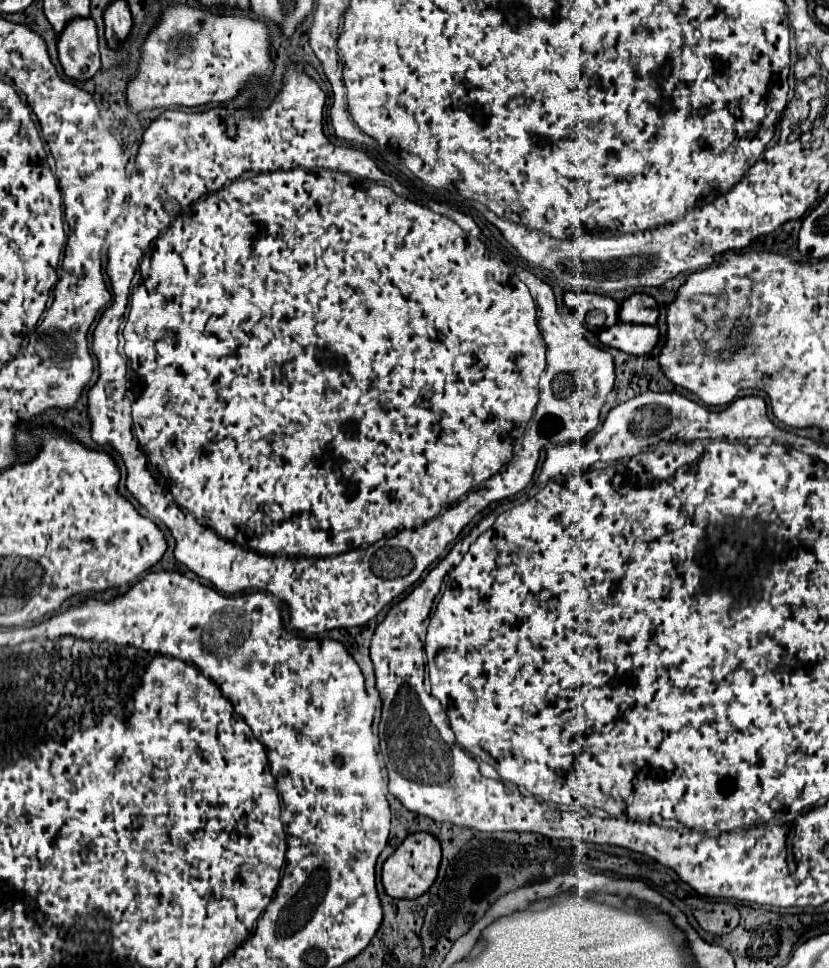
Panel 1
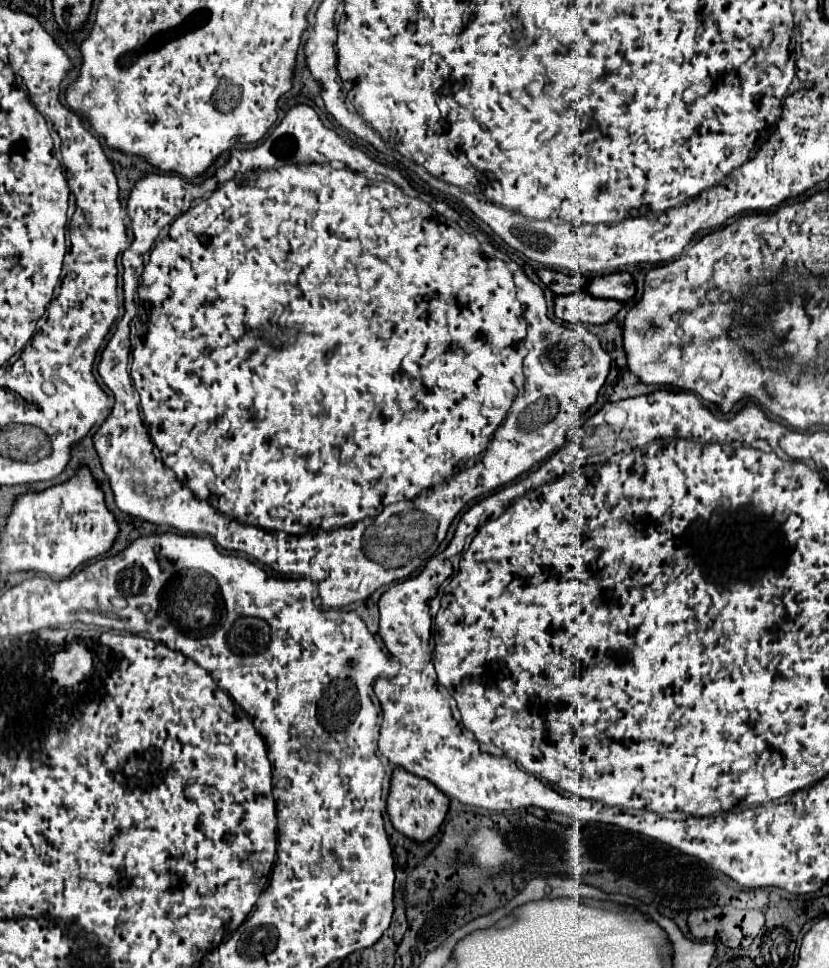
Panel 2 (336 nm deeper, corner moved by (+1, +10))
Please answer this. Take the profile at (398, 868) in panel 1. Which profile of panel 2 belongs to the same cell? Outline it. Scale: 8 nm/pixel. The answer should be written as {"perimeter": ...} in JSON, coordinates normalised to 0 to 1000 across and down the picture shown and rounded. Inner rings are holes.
{"perimeter":[[[474,795],[474,806],[472,806],[472,820],[467,824],[467,841],[472,845],[474,855],[505,870],[513,872],[517,870],[527,860],[530,853],[539,841],[542,835],[542,824],[537,824],[537,820],[532,820],[520,808],[513,808],[498,800],[489,800],[489,795]]]}

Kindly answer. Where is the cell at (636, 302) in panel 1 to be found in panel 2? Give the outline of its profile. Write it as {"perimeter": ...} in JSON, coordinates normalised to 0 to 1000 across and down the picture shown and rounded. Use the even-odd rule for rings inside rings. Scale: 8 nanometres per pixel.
{"perimeter":[[[742,281],[742,283],[715,287],[710,291],[710,304],[715,304],[718,308],[737,308],[737,310],[756,312],[766,308],[768,298],[761,283]]]}

